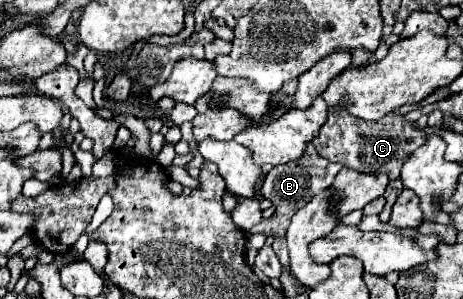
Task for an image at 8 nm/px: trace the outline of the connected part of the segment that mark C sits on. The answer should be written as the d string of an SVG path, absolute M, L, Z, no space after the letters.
M329 112L327 122L321 126L319 136L313 140L315 150L319 156L339 162L341 166L359 170L359 172L387 172L389 180L397 180L403 162L425 142L427 134L437 132L439 128L415 128L413 124L405 122L401 114L387 114L383 120L367 122L359 120L357 116L349 116L349 112Z

